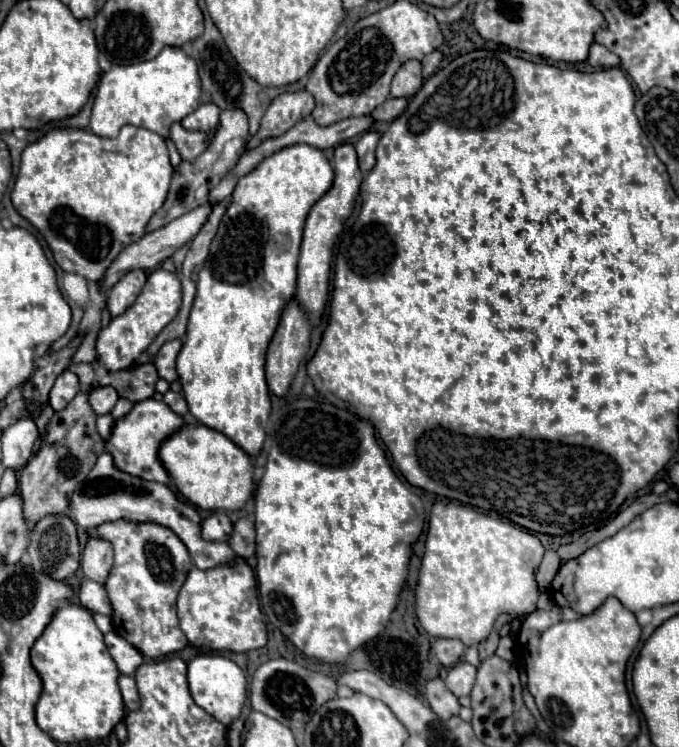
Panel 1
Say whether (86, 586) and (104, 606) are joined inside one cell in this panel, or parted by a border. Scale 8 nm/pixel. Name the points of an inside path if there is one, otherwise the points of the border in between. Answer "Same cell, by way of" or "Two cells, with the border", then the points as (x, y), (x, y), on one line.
Same cell, by way of (94, 595)

